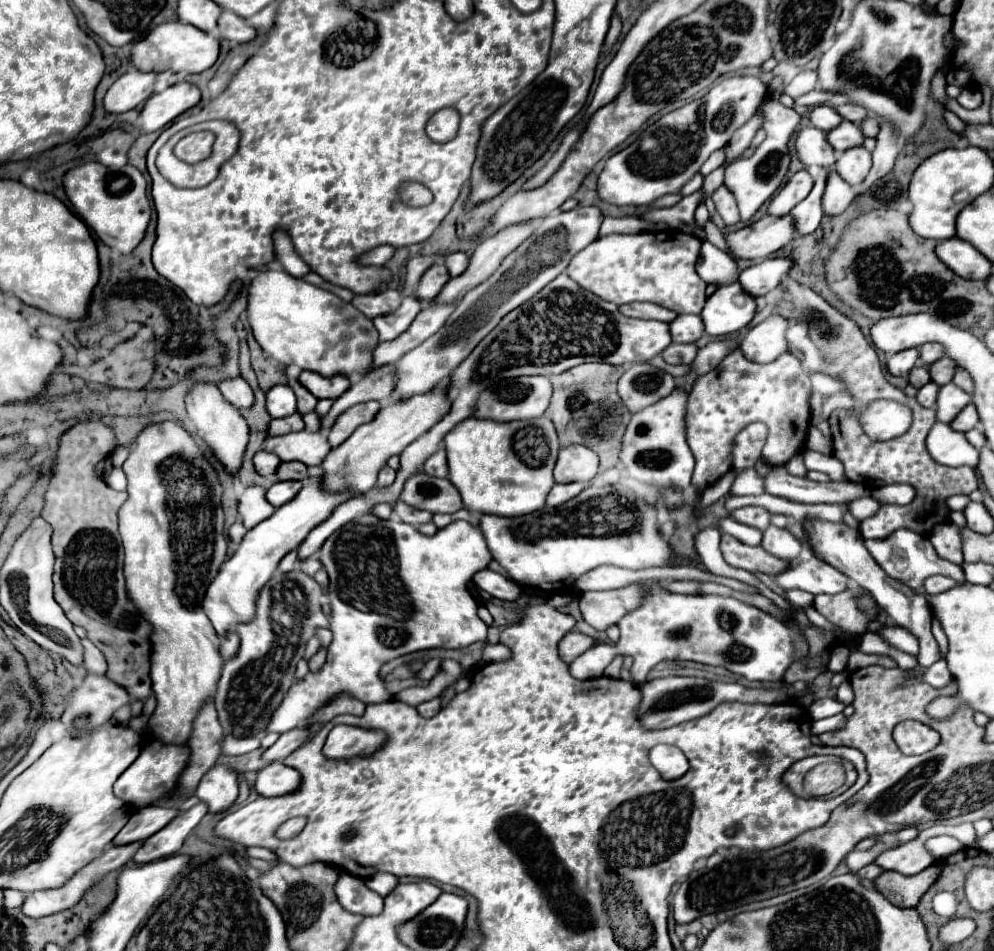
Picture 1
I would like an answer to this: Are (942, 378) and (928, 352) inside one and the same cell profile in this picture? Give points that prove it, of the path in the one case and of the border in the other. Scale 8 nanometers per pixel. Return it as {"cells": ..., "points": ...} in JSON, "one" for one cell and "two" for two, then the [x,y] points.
{"cells":"two","points":[[929,367],[932,364],[934,364],[934,362],[940,360],[940,358],[943,358],[945,355]]}

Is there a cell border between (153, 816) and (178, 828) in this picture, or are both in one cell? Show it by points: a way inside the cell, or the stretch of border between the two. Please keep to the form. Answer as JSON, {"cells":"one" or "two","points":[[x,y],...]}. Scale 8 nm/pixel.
{"cells":"two","points":[[145,841],[150,836],[156,834],[156,832],[162,830],[174,818],[177,818],[180,815],[180,811]]}

